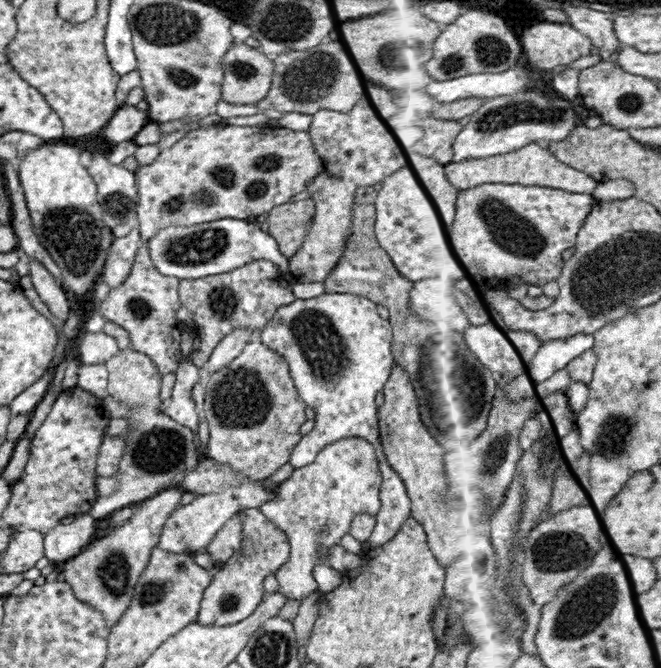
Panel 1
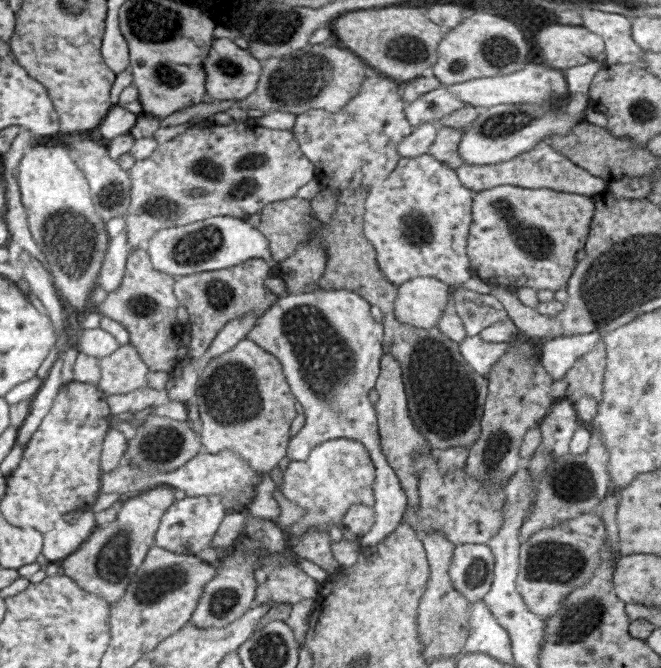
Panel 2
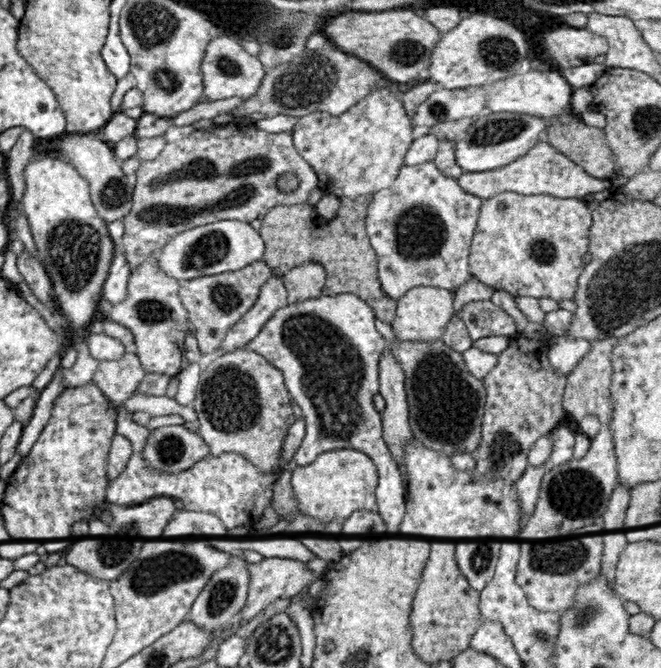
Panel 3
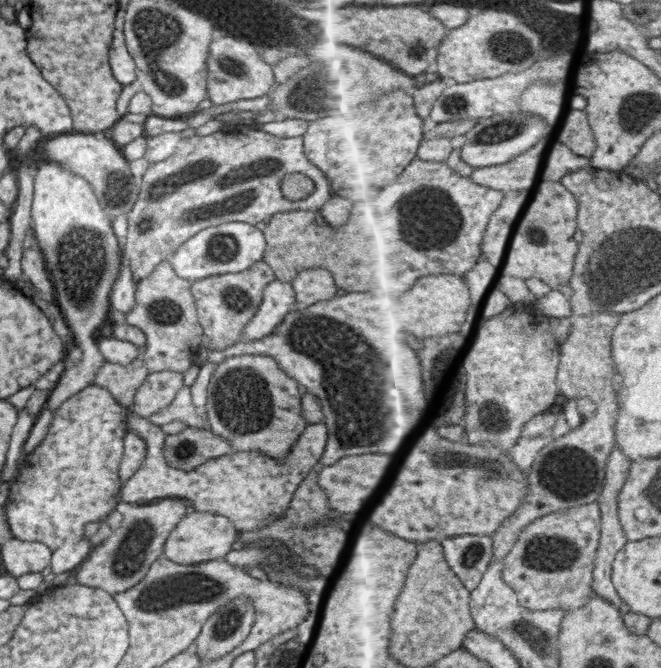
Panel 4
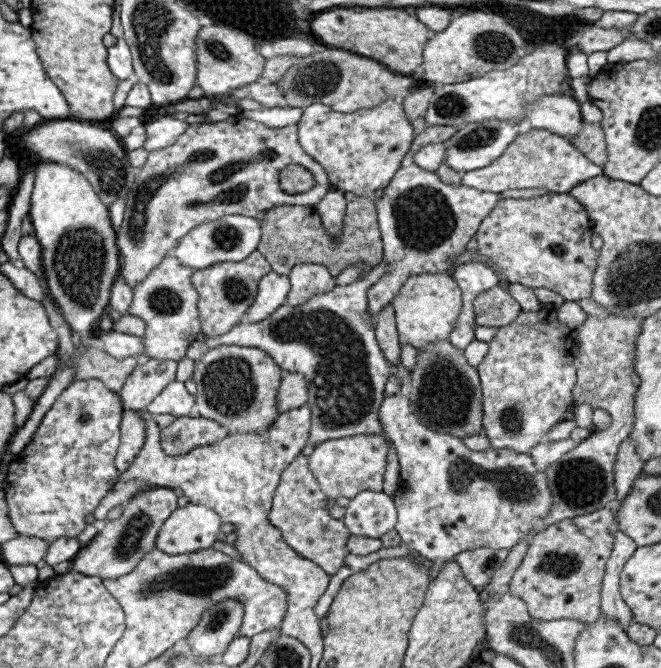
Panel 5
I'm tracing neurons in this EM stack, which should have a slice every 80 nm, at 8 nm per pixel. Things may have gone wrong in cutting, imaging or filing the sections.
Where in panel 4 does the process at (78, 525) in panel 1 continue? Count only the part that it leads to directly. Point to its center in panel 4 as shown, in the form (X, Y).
(68, 556)

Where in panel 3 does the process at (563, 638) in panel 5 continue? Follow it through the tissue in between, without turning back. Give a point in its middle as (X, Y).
(533, 634)

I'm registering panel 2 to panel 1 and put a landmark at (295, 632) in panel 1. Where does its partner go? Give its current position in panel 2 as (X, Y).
(289, 629)

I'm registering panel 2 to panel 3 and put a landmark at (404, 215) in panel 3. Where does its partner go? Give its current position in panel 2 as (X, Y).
(404, 208)

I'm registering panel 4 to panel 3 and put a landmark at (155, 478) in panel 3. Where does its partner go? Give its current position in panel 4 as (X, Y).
(165, 479)

